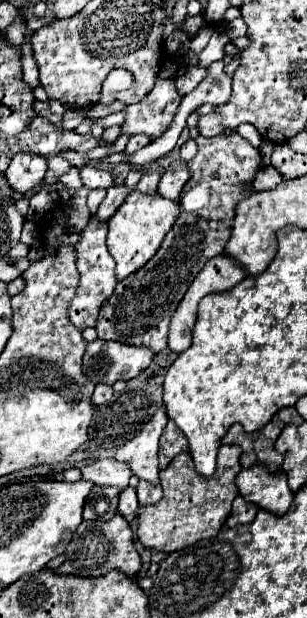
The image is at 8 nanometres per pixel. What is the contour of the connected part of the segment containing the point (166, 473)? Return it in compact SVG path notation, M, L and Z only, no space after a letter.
M235 444L221 446L217 456L217 470L213 476L205 478L195 472L189 452L177 454L173 462L165 470L161 470L161 486L165 492L161 502L139 508L139 528L137 528L139 542L151 550L175 552L199 540L213 538L225 524L225 518L229 516L231 510L231 502L237 496L235 476L241 470L239 456L241 456L239 446Z

